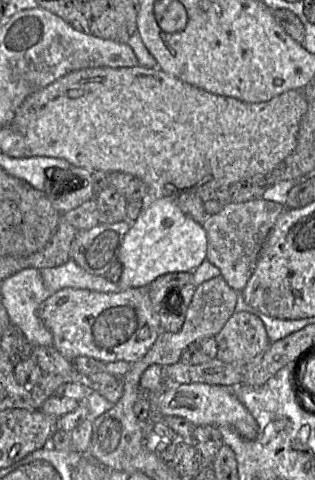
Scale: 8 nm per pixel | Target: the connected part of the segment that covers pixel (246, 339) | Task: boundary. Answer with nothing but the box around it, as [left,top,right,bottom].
[214,312,271,363]

